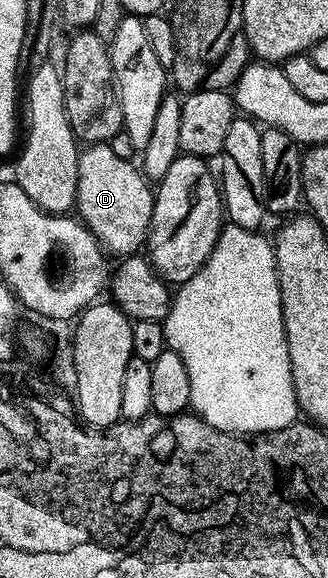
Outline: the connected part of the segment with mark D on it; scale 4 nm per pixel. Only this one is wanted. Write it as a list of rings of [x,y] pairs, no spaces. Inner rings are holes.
[[[92,143],[78,155],[76,213],[108,253],[128,256],[138,253],[148,241],[154,214],[154,191],[140,169],[130,160],[116,156],[110,143]]]

